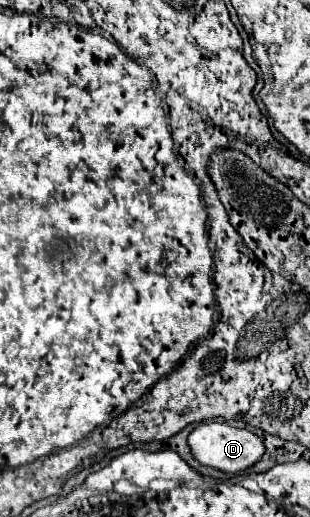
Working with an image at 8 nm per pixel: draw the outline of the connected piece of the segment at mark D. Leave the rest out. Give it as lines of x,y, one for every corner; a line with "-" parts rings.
218,421
198,425
190,433
188,445
190,445
192,455
202,465
208,465
208,467
214,467
214,469
220,469
220,471
228,471
228,473
236,473
236,471
244,471
244,469
252,467
266,453
262,439
258,435
254,435
252,431
230,427
230,425
218,423

